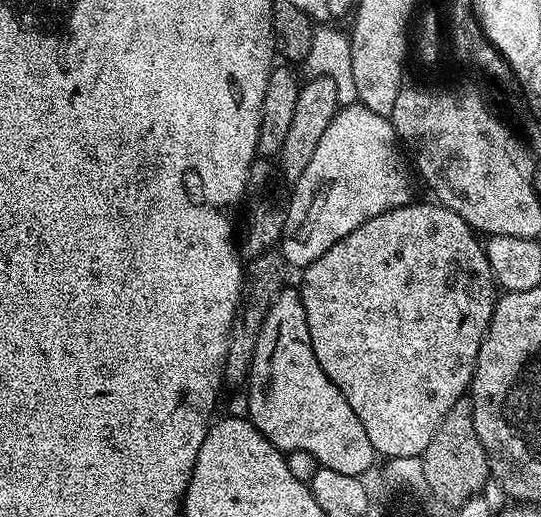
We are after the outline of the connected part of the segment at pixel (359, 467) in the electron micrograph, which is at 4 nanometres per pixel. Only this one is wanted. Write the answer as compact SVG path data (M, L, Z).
M285 288L273 300L257 336L250 382L246 413L278 450L309 452L320 466L333 468L333 472L345 472L345 476L354 478L366 475L366 470L377 461L365 424L357 420L357 412L349 408L349 400L345 400L337 384L325 376L313 352L298 289Z

